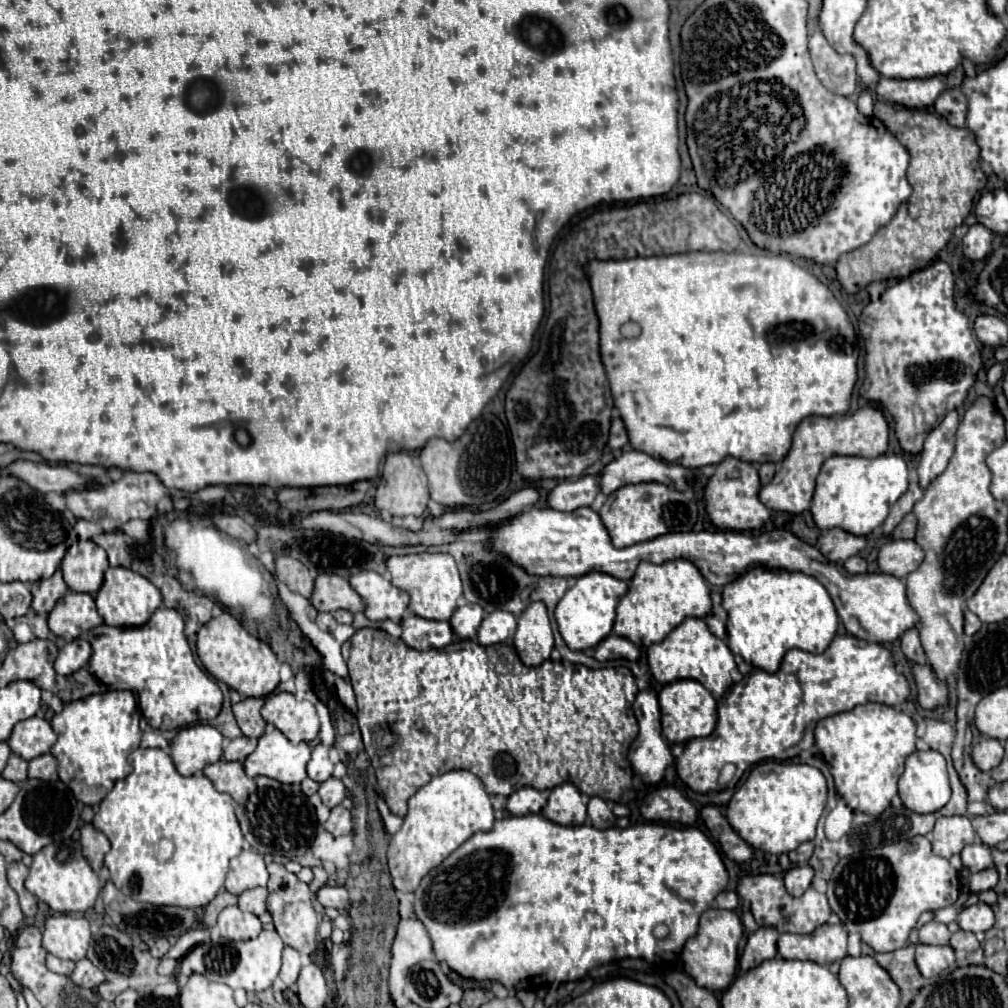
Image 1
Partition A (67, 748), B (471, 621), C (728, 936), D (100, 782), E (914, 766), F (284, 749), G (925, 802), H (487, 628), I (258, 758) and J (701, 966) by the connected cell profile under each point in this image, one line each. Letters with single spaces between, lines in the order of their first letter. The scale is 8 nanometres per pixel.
A D
B
C J
E G
F I
H

